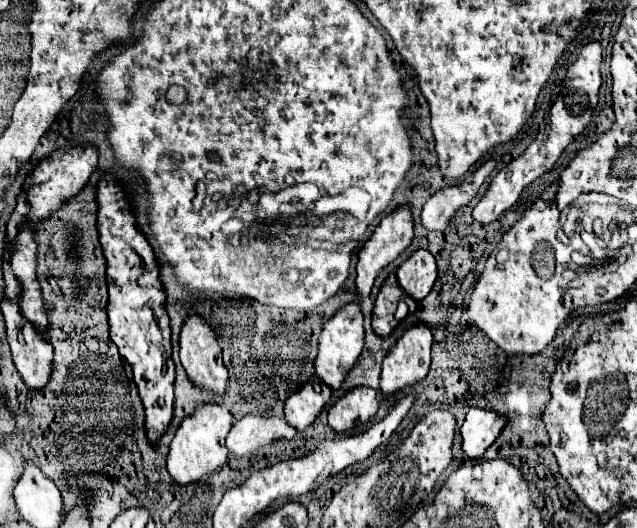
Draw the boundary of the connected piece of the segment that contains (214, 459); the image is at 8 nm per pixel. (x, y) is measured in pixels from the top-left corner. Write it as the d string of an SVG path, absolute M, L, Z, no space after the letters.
M203 405L193 415L183 419L181 427L177 429L177 433L171 441L171 449L167 455L167 471L175 485L185 487L185 485L197 483L205 475L211 475L211 473L223 469L223 465L229 459L227 457L229 451L225 447L225 437L233 425L231 419L233 419L231 413L219 405Z

